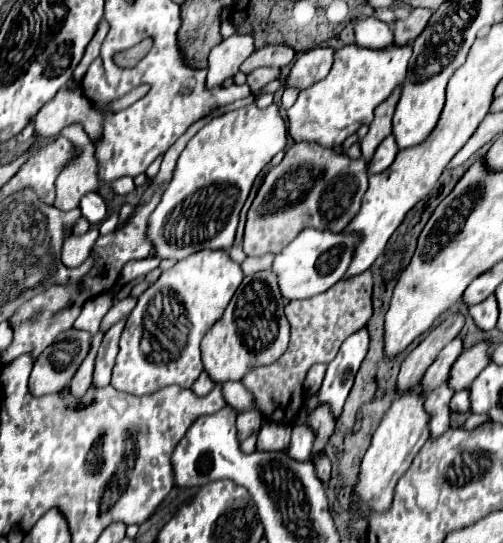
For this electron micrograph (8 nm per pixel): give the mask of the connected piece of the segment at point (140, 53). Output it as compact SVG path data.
M148 37L146 41L140 41L138 45L126 49L126 51L116 53L116 55L114 55L114 63L116 63L118 67L134 67L134 65L152 49L152 45L154 45L154 41L152 41L152 37Z

